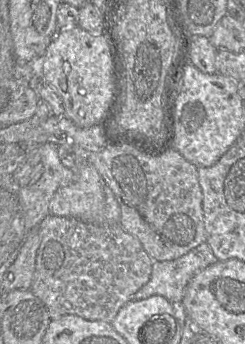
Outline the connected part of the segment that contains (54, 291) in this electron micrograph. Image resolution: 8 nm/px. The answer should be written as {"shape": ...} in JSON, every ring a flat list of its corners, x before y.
{"shape":[[49,214,40,223,38,232,40,246,30,289,46,306,51,319,77,315,85,320,111,323,120,308,150,279,153,260,140,241,120,225,99,225]]}

